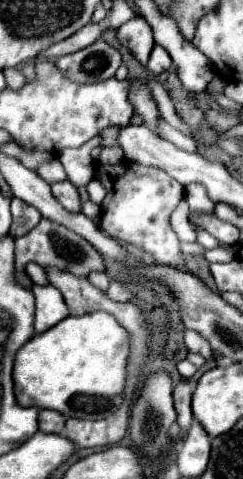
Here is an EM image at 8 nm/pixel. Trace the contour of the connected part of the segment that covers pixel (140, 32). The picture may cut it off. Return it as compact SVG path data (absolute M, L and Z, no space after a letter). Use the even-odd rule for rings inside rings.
M144 18L128 20L124 26L116 30L116 38L120 44L128 46L128 50L142 66L146 66L154 46L154 38L152 38L152 28L144 22Z

